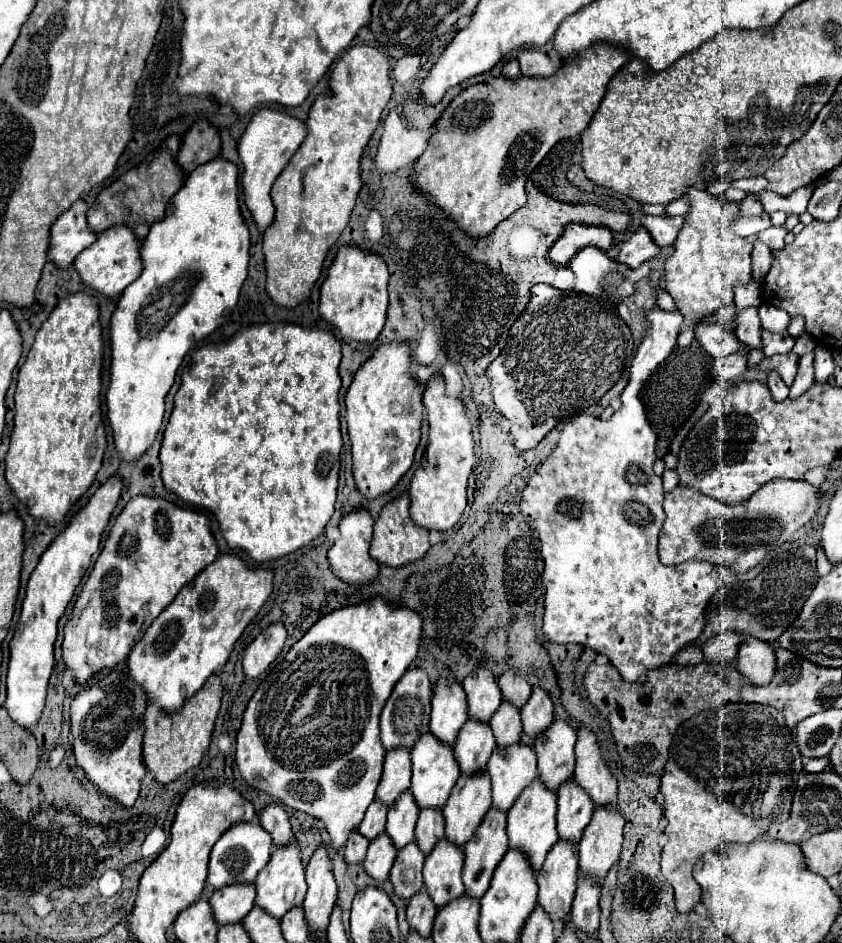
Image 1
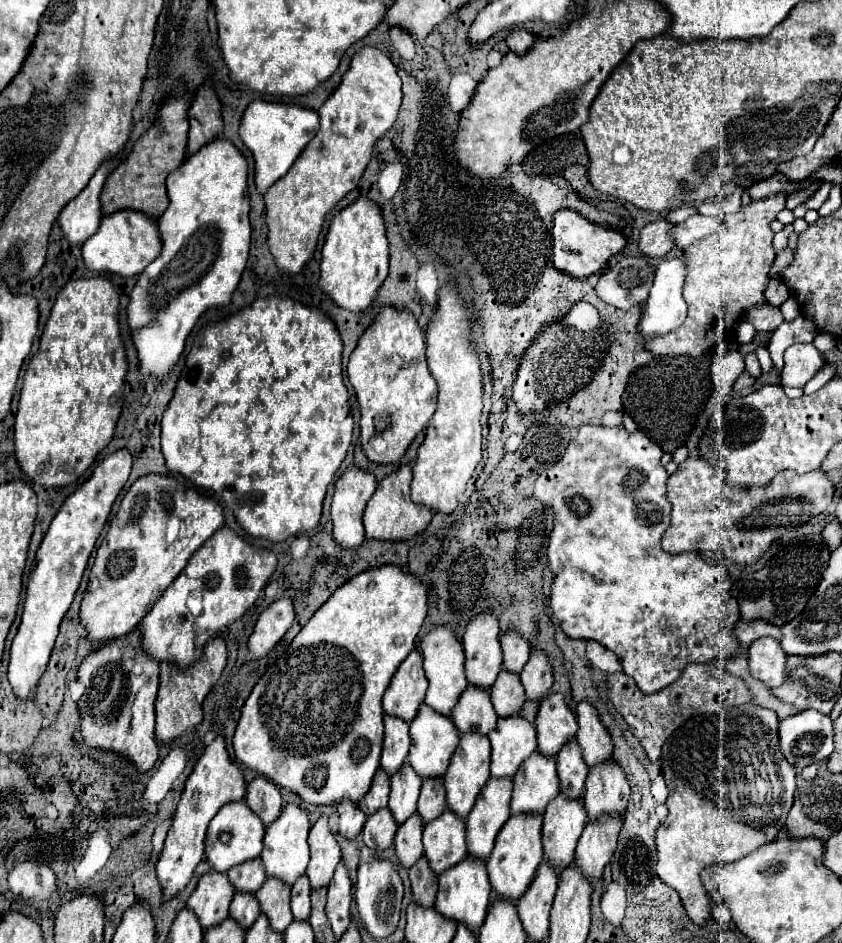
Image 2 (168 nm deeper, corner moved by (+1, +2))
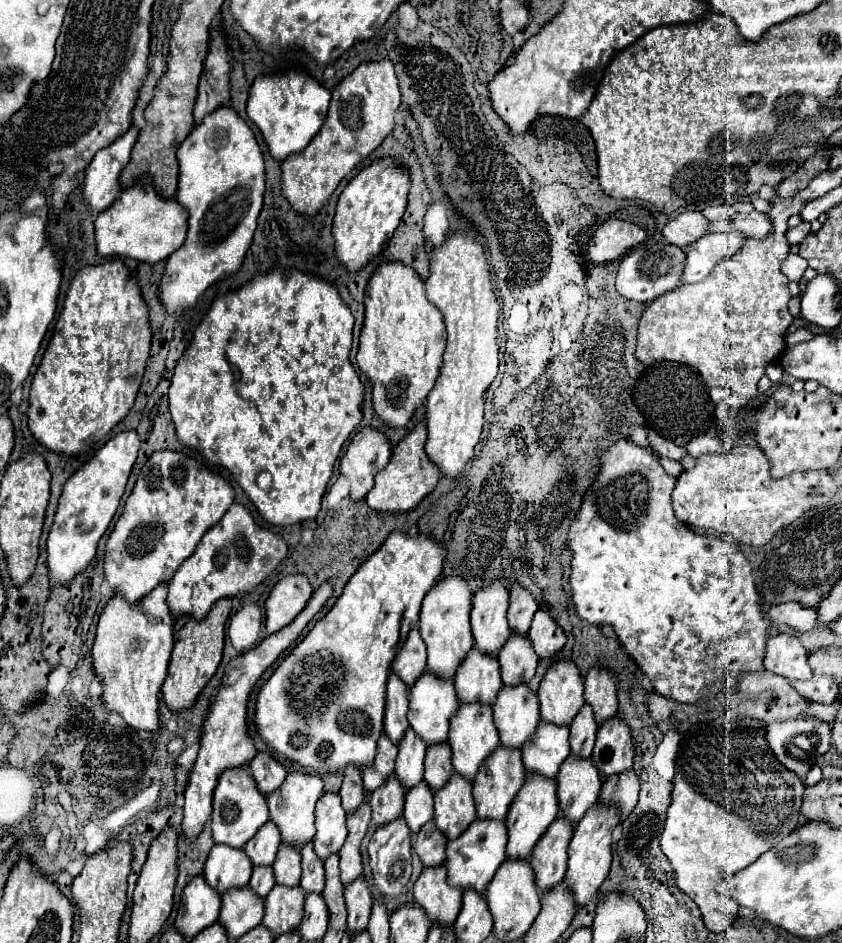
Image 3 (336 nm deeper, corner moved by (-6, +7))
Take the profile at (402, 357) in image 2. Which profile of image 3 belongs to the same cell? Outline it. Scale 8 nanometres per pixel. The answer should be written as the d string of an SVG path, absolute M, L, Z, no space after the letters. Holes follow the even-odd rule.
M386 263L372 275L366 287L364 305L366 305L366 319L360 333L356 363L358 363L358 369L372 383L372 403L374 403L376 415L388 427L404 429L410 423L414 411L426 401L428 393L434 389L436 377L440 377L440 365L442 365L444 341L446 341L442 313L428 301L424 283L416 275L416 271L402 263Z

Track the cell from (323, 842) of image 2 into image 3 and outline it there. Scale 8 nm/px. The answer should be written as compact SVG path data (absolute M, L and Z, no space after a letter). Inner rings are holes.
M324 793L316 805L316 837L314 851L320 861L338 853L346 841L346 813L340 805L340 795Z

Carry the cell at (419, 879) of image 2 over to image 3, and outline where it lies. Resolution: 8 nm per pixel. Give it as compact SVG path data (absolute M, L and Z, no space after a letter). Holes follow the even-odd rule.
M428 821L416 835L414 851L424 867L440 867L446 857L446 843L446 837L434 827L434 821Z

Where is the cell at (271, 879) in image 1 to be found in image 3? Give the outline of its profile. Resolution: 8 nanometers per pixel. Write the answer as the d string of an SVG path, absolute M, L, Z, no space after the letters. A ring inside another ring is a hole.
M292 771L292 773L288 773L286 781L282 783L282 787L276 789L276 793L268 795L270 819L278 827L280 835L282 835L282 843L292 845L294 849L302 851L304 845L314 839L314 835L316 835L314 807L316 807L318 799L322 797L322 787L324 787L322 777L308 775L308 773L302 773L302 771Z

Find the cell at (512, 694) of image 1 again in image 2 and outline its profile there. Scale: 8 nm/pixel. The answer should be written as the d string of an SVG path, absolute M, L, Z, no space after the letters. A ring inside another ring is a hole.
M511 628L501 636L501 648L503 648L503 668L519 674L529 658L529 644L525 642L525 638Z

